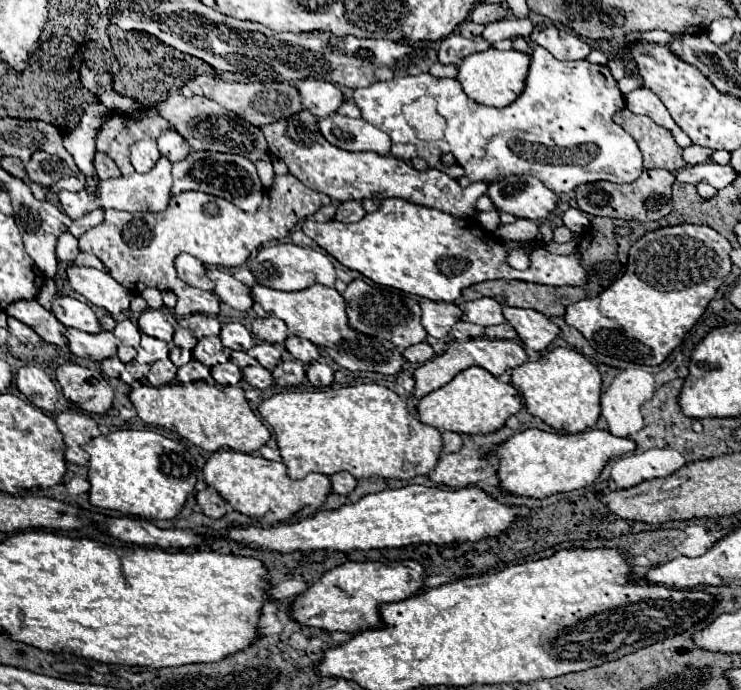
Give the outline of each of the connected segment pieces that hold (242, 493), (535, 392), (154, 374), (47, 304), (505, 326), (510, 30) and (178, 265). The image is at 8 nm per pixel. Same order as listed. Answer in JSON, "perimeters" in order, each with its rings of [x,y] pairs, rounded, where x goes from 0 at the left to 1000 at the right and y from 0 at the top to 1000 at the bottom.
{"perimeters":[[[[290,654],[277,677],[274,694],[287,706],[317,741],[350,755],[352,761],[371,761],[374,755],[401,755],[425,743],[447,712],[441,688],[417,686],[398,697],[387,688],[387,680],[377,668],[360,668],[355,662],[323,657],[323,654]]],[[[752,503],[727,523],[711,523],[690,541],[692,561],[706,572],[717,601],[733,607],[752,628],[781,628],[798,622],[811,599],[811,543],[806,532],[776,506]]],[[[220,520],[220,523],[209,523],[204,529],[198,549],[206,561],[217,561],[223,555],[231,555],[236,549],[236,541],[239,541],[239,532],[228,520]]],[[[61,404],[58,416],[55,416],[53,428],[50,428],[50,439],[53,439],[53,442],[58,442],[58,445],[66,451],[66,448],[69,448],[69,436],[72,436],[74,425],[77,425],[77,419],[74,419],[72,404]]],[[[676,468],[676,471],[663,471],[655,477],[655,488],[660,491],[698,491],[695,477],[687,468]]],[[[676,28],[668,33],[660,33],[655,39],[655,45],[649,48],[649,54],[657,62],[671,62],[676,57],[692,57],[692,54],[714,54],[719,45],[719,33],[717,28]]],[[[244,367],[236,372],[236,390],[242,404],[247,404],[252,413],[274,419],[274,422],[287,422],[287,407],[277,399],[277,387],[274,381],[252,367]]]]}

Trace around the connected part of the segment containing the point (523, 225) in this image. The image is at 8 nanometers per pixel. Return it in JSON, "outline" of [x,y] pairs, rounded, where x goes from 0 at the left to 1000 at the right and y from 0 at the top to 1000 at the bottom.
{"outline":[[[698,317],[695,323],[687,323],[687,326],[673,326],[668,341],[682,346],[682,349],[722,349],[722,341],[727,335],[727,326],[722,320],[714,320],[714,317]]]}

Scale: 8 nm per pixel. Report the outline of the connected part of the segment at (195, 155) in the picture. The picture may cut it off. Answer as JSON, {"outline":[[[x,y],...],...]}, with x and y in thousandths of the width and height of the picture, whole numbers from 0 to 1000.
{"outline":[[[258,219],[247,233],[233,236],[233,283],[242,283],[247,277],[274,277],[290,286],[301,286],[312,291],[314,297],[325,300],[333,309],[347,306],[355,288],[355,268],[350,262],[344,239],[325,228],[312,222],[285,222],[285,219]]]}

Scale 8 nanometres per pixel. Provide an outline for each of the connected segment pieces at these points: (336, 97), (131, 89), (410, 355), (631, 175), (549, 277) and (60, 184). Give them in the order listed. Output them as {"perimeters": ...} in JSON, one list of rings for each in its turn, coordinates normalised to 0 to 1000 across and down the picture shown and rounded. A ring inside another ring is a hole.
{"perimeters":[[[[436,114],[406,117],[401,123],[401,129],[406,135],[406,146],[409,146],[412,158],[428,170],[444,170],[466,146],[460,129],[444,117],[436,117]]],[[[147,36],[147,54],[152,62],[155,86],[161,88],[161,106],[152,112],[152,129],[161,138],[171,138],[193,152],[217,146],[228,129],[244,129],[255,114],[263,109],[293,109],[290,100],[285,100],[277,88],[269,88],[266,83],[250,80],[212,54],[204,54],[193,45],[166,45],[158,36]]],[[[563,497],[563,500],[555,500],[555,503],[549,503],[547,509],[544,509],[544,517],[549,520],[549,523],[555,523],[555,526],[574,526],[574,523],[579,523],[582,517],[584,517],[584,506],[582,506],[582,500],[579,497]]],[[[722,68],[717,77],[709,132],[695,149],[679,158],[633,143],[617,114],[595,114],[579,106],[506,117],[498,126],[479,129],[476,143],[487,158],[487,170],[528,199],[528,225],[544,233],[571,228],[579,242],[611,259],[630,254],[633,262],[655,262],[663,268],[690,251],[717,251],[754,283],[773,277],[784,265],[852,265],[868,251],[868,228],[857,201],[825,175],[827,164],[843,155],[843,141],[825,103],[792,86],[754,88],[733,68]],[[571,138],[584,141],[592,164],[603,172],[601,196],[592,204],[579,207],[563,201],[560,187],[541,161],[547,149]],[[603,219],[617,228],[614,242],[595,239],[592,225]]],[[[517,288],[506,309],[493,312],[482,323],[460,323],[452,317],[428,323],[412,317],[406,332],[460,384],[484,393],[511,413],[533,416],[582,436],[611,439],[622,433],[628,416],[660,404],[700,404],[744,416],[789,413],[792,407],[779,367],[746,370],[733,355],[722,355],[714,390],[695,393],[684,381],[684,358],[671,355],[665,338],[649,332],[638,317],[617,317],[614,326],[614,314],[606,309],[571,303],[544,288]]],[[[93,254],[93,257],[85,257],[85,259],[81,259],[63,274],[66,280],[74,281],[86,271],[90,277],[109,277],[109,274],[115,272],[115,262],[112,262],[112,257],[107,257],[107,254]]]]}

